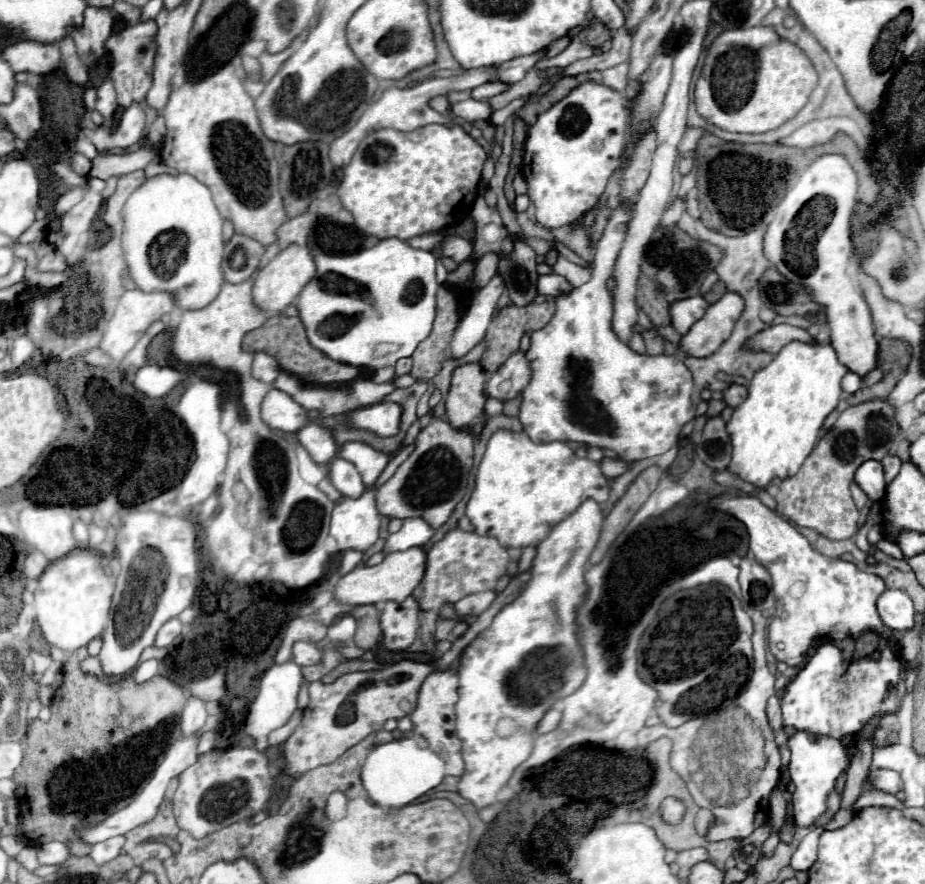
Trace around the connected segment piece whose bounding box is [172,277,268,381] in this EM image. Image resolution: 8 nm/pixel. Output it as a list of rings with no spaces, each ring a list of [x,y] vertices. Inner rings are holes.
[[[250,277],[250,281],[242,281],[242,283],[224,283],[218,297],[202,307],[202,309],[190,309],[182,313],[182,321],[172,337],[172,353],[182,361],[182,363],[210,363],[218,369],[228,369],[234,371],[242,377],[242,381],[248,381],[250,369],[252,369],[252,359],[254,353],[246,353],[242,351],[240,343],[242,337],[260,327],[268,313],[262,313],[262,309],[258,309],[252,301],[252,285],[254,279]]]

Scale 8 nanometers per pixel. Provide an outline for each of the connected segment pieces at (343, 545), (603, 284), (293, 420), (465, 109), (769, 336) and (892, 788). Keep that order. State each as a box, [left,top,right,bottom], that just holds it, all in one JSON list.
[[330,444,414,551],[520,205,696,461],[262,389,306,433],[450,99,492,121],[746,325,814,355],[868,769,902,793]]

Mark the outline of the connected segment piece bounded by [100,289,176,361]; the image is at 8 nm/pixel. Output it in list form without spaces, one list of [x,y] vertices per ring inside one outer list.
[[[140,289],[126,291],[120,297],[120,301],[116,303],[114,311],[106,317],[104,337],[102,337],[100,349],[106,351],[114,361],[120,361],[136,345],[136,341],[144,335],[144,331],[154,321],[158,321],[164,313],[170,313],[174,309],[176,309],[176,301],[174,301],[172,293],[162,293],[162,291],[158,291],[158,293],[146,293],[146,291],[140,291]]]

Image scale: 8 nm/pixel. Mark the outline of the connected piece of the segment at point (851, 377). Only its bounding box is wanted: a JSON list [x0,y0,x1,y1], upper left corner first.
[842,373,862,393]

